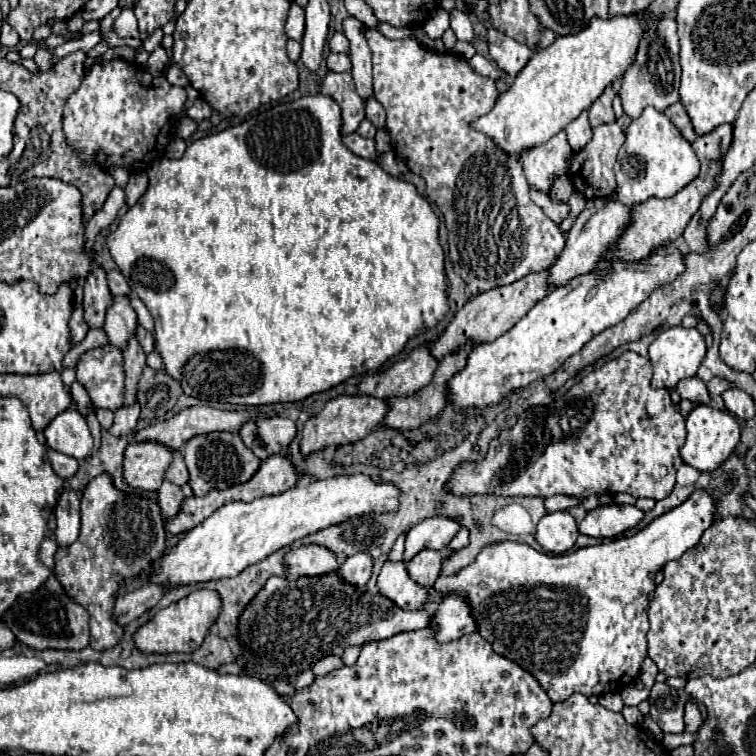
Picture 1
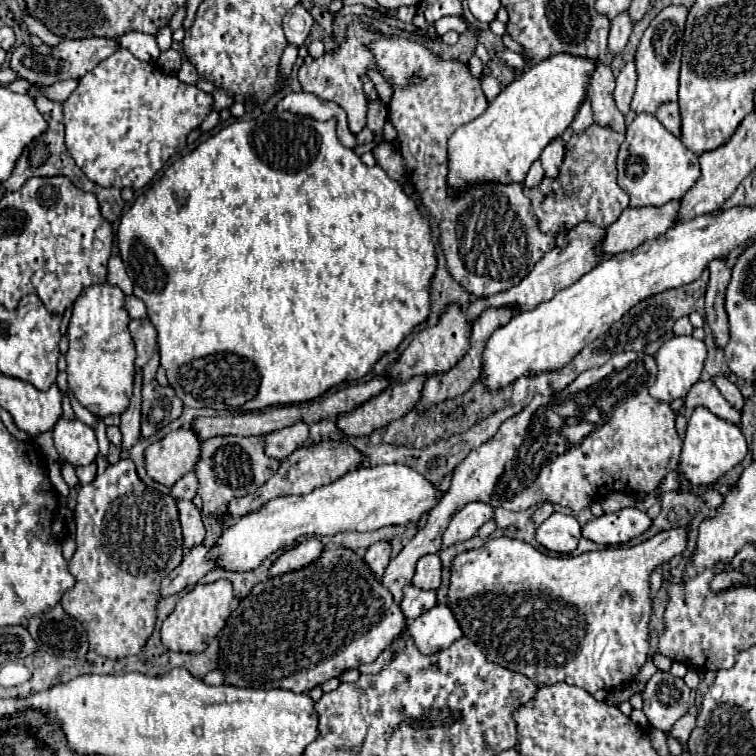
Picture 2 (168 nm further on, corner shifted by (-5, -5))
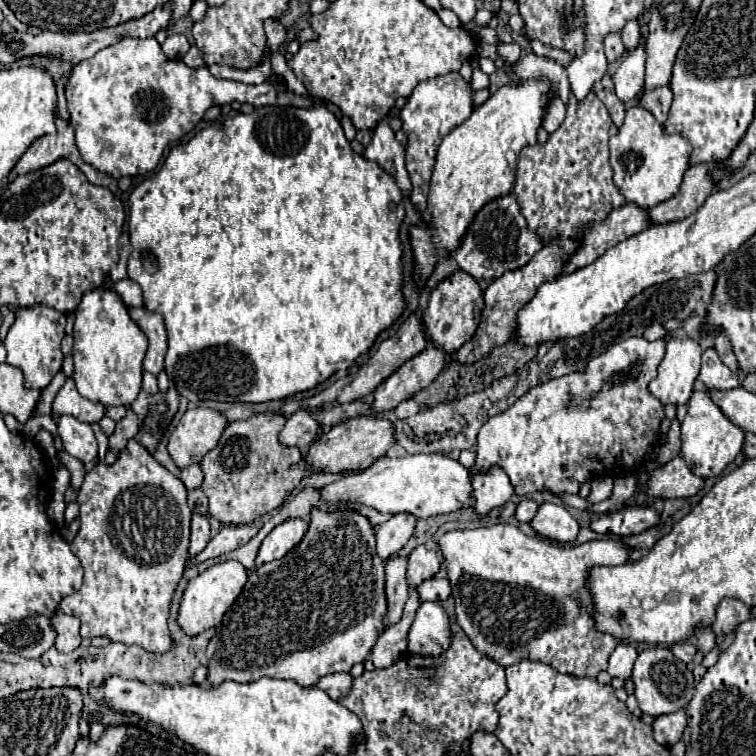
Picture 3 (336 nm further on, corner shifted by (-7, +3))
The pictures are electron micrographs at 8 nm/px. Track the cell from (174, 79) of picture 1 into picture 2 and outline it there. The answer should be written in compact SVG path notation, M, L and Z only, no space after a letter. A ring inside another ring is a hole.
M184 61L184 63L182 63L182 67L180 67L180 71L178 71L178 79L180 79L180 81L184 81L184 83L188 83L188 85L198 83L196 67L194 67L190 61Z

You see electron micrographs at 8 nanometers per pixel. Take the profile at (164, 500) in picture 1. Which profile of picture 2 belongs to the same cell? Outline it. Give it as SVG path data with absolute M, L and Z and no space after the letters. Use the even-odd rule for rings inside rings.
M178 501L178 511L180 511L182 533L184 533L184 547L186 549L198 547L206 535L200 511L194 507L192 501Z

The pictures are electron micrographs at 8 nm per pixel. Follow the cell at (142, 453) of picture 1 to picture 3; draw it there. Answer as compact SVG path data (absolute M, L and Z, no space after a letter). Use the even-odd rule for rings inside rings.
M188 409L176 429L168 437L168 453L178 469L192 463L200 463L202 457L216 447L224 427L226 417L212 409Z

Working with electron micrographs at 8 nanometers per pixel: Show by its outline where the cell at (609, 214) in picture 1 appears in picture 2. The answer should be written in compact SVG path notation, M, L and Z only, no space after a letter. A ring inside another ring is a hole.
M680 199L670 201L662 207L624 209L618 221L606 229L608 239L604 239L604 247L600 247L600 251L604 251L604 255L610 257L620 251L632 251L640 247L644 241L664 235L670 227L678 223L678 209Z

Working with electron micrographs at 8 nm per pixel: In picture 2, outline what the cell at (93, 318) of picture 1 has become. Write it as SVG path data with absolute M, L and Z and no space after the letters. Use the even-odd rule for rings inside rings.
M108 283L88 287L88 291L82 291L80 299L74 303L68 325L70 349L66 353L68 389L80 401L80 405L96 417L120 415L130 403L136 373L136 349L128 331L128 323L130 317L126 313L124 293L120 287Z

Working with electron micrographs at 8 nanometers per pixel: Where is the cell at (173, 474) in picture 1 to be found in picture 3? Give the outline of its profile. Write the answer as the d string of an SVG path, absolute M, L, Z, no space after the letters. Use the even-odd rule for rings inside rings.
M190 465L190 467L184 467L182 473L180 473L180 481L184 483L184 487L188 491L196 489L202 485L202 479L204 479L204 473L200 469L200 465Z

